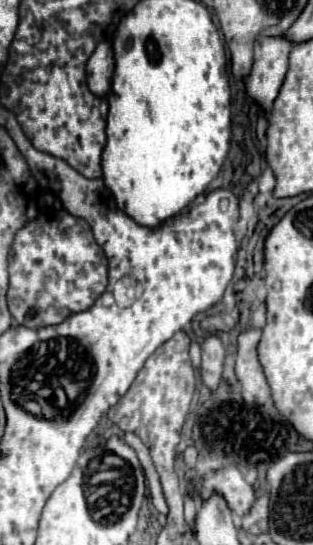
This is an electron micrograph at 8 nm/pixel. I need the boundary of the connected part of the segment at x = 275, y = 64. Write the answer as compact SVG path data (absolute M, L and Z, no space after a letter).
M260 36L254 42L254 66L246 78L246 92L264 114L270 114L272 102L284 82L290 48L292 42L286 38Z

